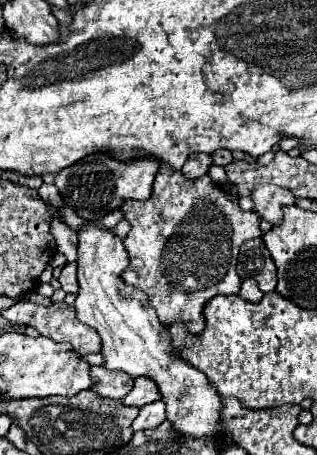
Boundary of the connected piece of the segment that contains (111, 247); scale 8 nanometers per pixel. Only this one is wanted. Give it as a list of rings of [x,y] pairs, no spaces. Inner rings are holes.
[[[83,225],[81,233],[79,233],[79,261],[77,261],[79,269],[77,269],[77,277],[79,277],[79,293],[75,299],[75,311],[77,317],[93,327],[103,343],[103,367],[107,369],[119,369],[125,371],[129,375],[145,375],[149,379],[153,379],[157,383],[157,387],[161,389],[163,401],[167,405],[167,419],[173,423],[173,429],[191,435],[195,439],[205,437],[205,435],[213,435],[219,433],[219,425],[221,425],[221,397],[215,391],[215,387],[209,383],[209,379],[195,367],[191,367],[187,361],[183,361],[177,351],[171,347],[171,335],[167,331],[167,327],[161,325],[161,321],[157,319],[155,309],[149,305],[147,295],[131,285],[125,285],[121,279],[121,273],[127,269],[129,265],[129,255],[123,247],[123,241],[113,235],[113,231],[107,229],[99,229],[95,225]]]

